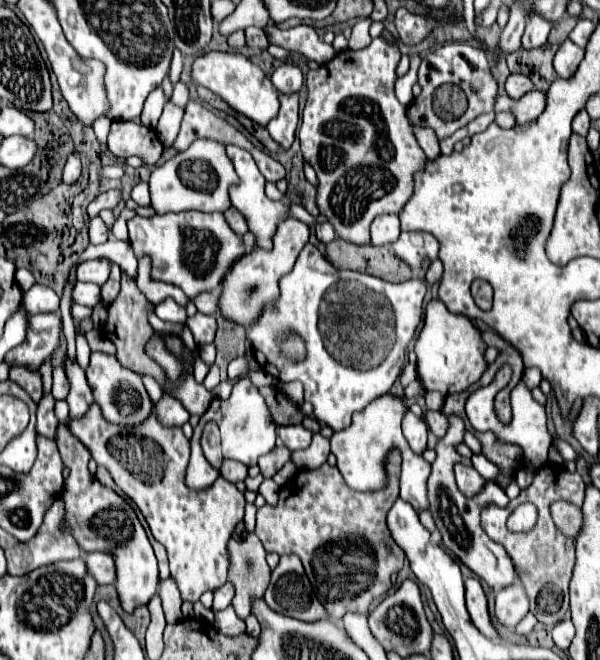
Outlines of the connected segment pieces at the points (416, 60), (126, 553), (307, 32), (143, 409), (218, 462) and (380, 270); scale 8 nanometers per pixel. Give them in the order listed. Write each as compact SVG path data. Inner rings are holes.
M412 55L410 57L410 69L406 75L398 77L396 81L396 97L400 103L404 103L405 106L408 106L408 103L412 101L412 85L416 83L416 73L418 73L418 65L420 65L420 57L418 55Z
M50 393L42 397L42 401L38 403L36 431L40 435L56 441L62 461L70 472L68 479L64 481L64 491L60 495L64 501L64 531L70 533L76 539L76 543L82 547L82 551L86 551L86 553L102 551L102 553L114 555L118 575L120 575L120 585L116 585L116 589L118 589L124 611L132 613L136 605L148 603L152 599L152 595L156 593L158 563L156 563L152 545L150 545L146 531L140 525L134 509L130 507L130 503L126 503L112 489L108 489L100 481L96 481L96 477L90 475L87 464L78 465L78 463L88 463L90 453L74 435L70 435L66 423L58 423L58 419L54 415L54 405L56 405L56 399Z
M268 23L266 25L266 37L270 43L280 45L288 51L298 51L304 53L306 57L310 57L312 61L324 65L328 63L336 51L332 49L332 45L324 43L318 33L314 31L314 27L310 25L298 25L292 29L280 29L276 23Z
M92 353L90 355L90 365L86 369L88 385L94 393L94 401L100 405L106 421L118 423L118 425L136 425L146 419L152 411L152 401L142 385L142 377L118 363L116 357L106 355L106 353Z
M214 421L206 423L204 427L204 433L202 433L202 451L208 459L208 463L220 471L222 467L222 451L220 451L220 431L218 431L218 425Z
M334 239L326 245L326 259L338 269L354 269L360 273L370 273L390 283L404 283L414 277L414 271L408 263L398 259L388 247L374 245L354 245Z

